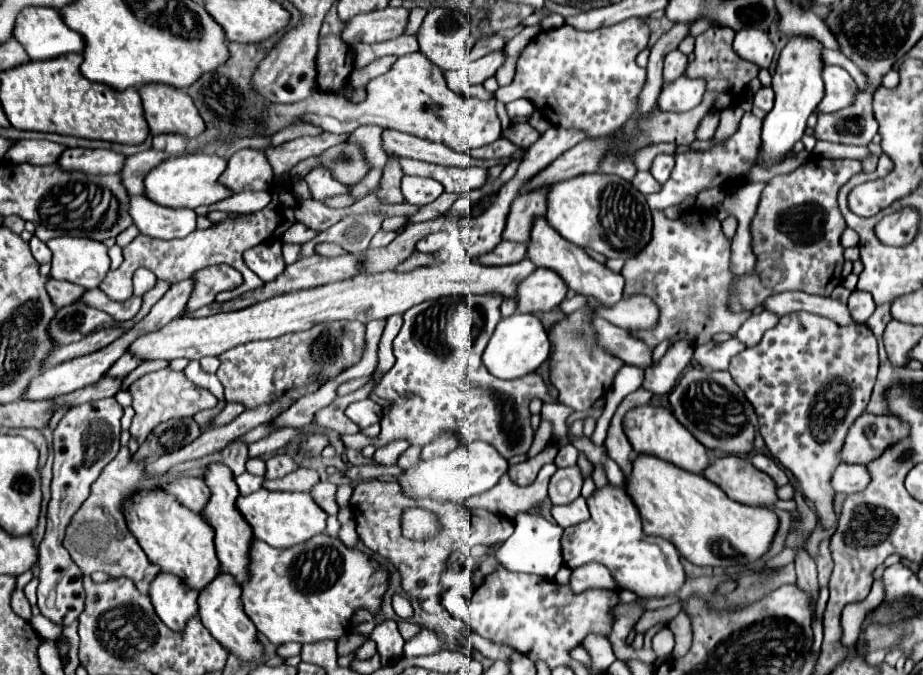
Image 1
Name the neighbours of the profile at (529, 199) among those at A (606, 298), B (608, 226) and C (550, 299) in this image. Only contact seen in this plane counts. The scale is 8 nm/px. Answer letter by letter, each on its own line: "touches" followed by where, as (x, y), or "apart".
A: touches (531, 228)
B: touches (547, 200)
C: apart

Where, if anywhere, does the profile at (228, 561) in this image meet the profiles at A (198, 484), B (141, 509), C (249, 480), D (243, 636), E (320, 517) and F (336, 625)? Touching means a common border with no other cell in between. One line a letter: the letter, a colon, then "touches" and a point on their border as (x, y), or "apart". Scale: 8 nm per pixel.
A: touches (210, 494)
B: touches (213, 540)
C: touches (237, 485)
D: touches (232, 576)
E: touches (244, 517)
F: touches (249, 562)

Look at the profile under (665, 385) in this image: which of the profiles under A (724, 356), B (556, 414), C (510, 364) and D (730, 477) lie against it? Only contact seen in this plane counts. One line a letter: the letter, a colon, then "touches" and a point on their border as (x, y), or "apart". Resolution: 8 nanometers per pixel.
A: touches (692, 354)
B: apart
C: apart
D: apart

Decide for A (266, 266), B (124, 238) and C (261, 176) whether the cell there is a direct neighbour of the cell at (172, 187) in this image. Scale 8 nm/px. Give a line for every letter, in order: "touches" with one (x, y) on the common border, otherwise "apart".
A: apart
B: apart
C: touches (219, 176)

